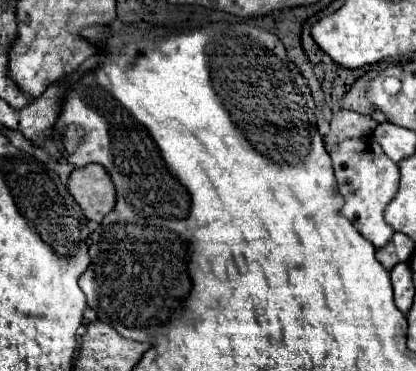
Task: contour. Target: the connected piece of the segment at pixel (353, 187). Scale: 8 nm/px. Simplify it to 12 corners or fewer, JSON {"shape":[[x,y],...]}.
{"shape":[[372,137],[332,153],[342,215],[378,249],[398,165]]}

